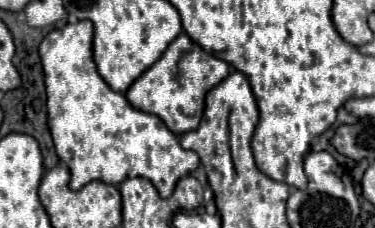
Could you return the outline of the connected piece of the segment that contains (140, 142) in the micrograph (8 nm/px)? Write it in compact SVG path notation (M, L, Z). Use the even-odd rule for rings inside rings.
M89 20L49 32L39 46L39 54L47 86L49 130L59 158L71 172L71 190L79 190L91 180L117 186L125 178L143 176L167 198L179 178L199 166L199 156L181 148L159 116L133 108L121 92L113 92L99 76L93 60L93 24Z

